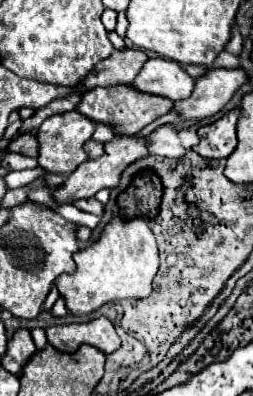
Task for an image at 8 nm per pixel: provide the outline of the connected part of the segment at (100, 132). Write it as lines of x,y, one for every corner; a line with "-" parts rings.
97,124
95,126
95,132
93,132
93,140
97,140
97,142
109,142
109,140
113,140
115,138
115,134
113,134
113,130
111,130
111,126
107,126
107,124

